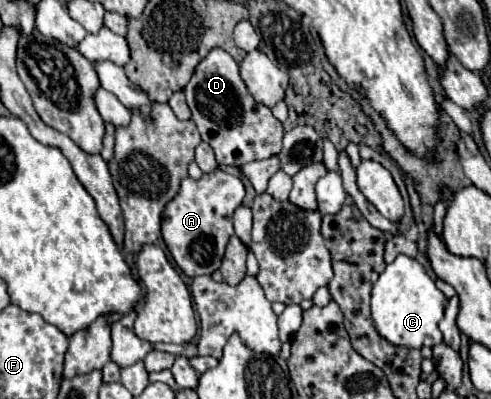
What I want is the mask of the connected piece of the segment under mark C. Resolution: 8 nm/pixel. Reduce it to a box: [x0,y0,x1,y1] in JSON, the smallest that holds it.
[372,255,446,349]

